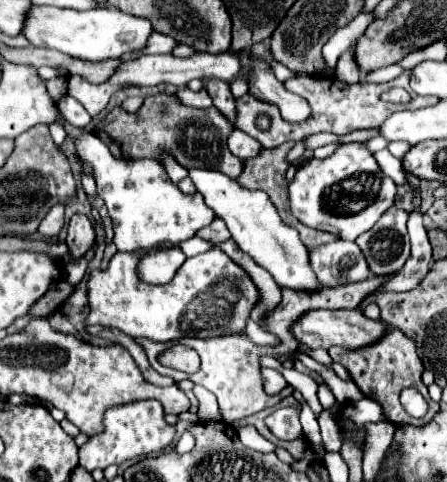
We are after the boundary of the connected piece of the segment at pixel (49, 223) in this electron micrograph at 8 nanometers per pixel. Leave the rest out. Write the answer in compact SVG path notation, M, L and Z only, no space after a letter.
M59 203L59 205L51 207L51 211L45 215L45 219L39 225L39 233L43 237L57 237L63 229L63 223L65 223L63 213L65 213L65 203L63 205Z

